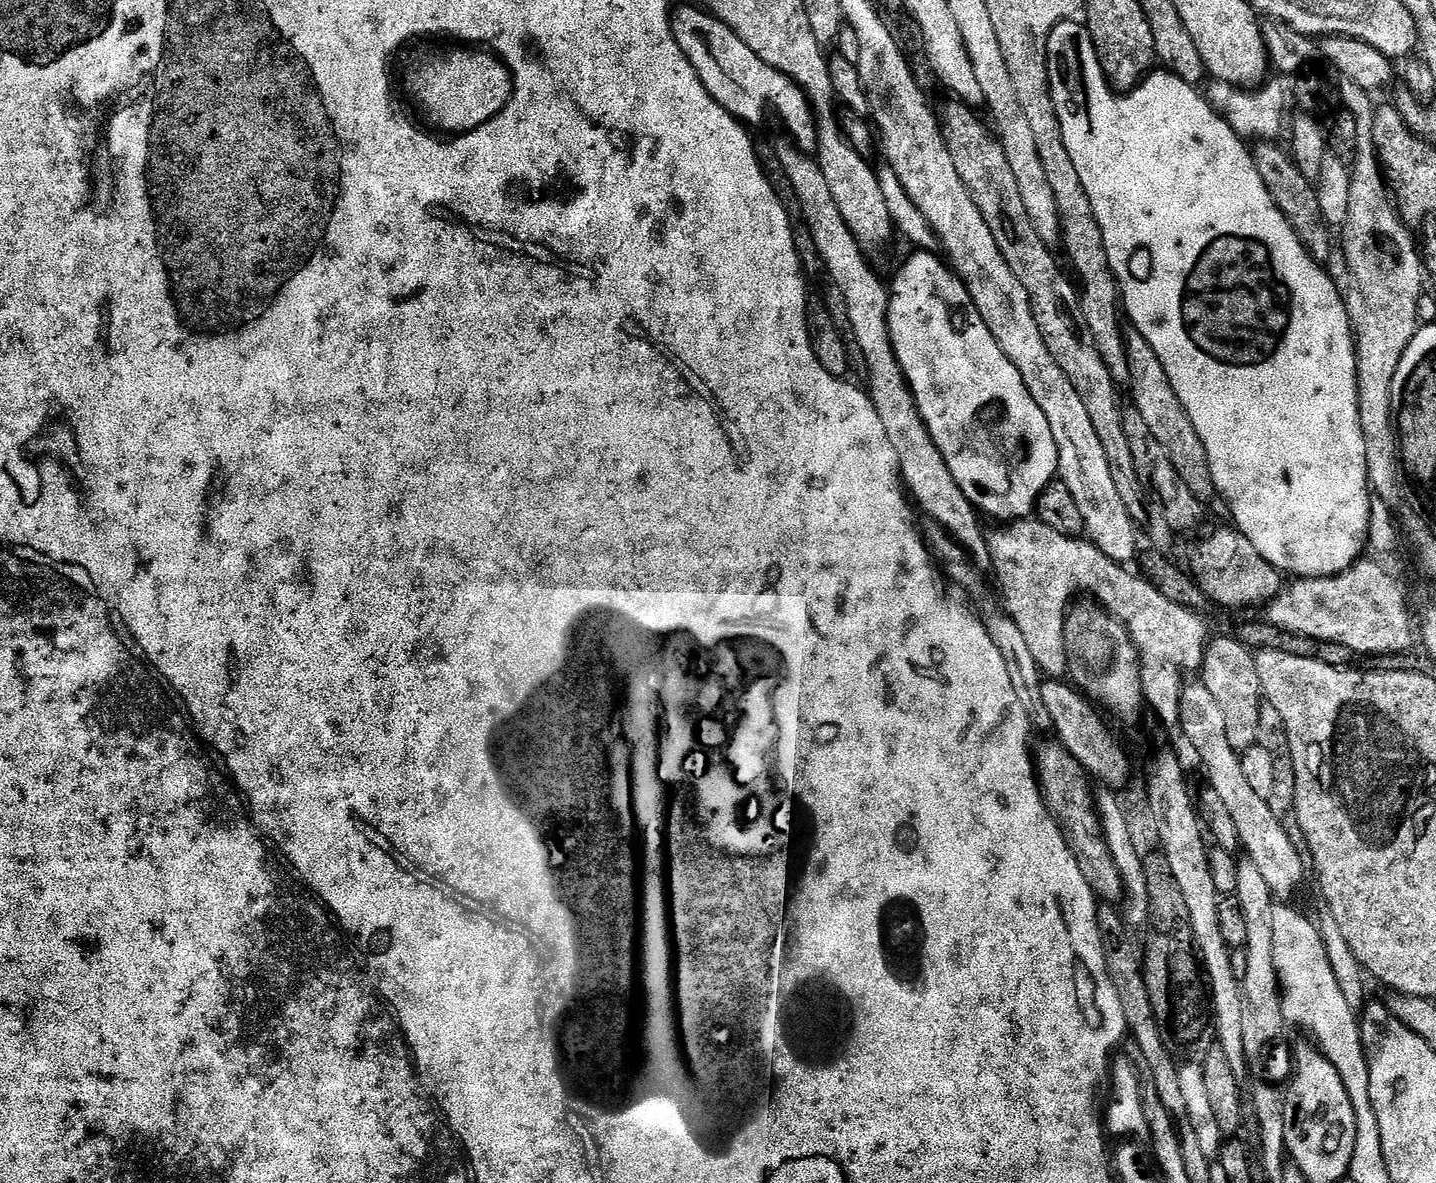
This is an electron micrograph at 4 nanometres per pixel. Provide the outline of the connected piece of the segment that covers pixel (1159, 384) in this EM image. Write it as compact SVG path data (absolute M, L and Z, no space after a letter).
M1132 330L1125 335L1125 350L1128 362L1127 385L1134 400L1134 410L1142 418L1154 438L1162 443L1174 468L1178 470L1183 481L1194 490L1211 479L1209 474L1208 459L1201 440L1197 438L1196 431L1185 413L1169 378L1161 366L1160 360L1154 350L1139 332Z

